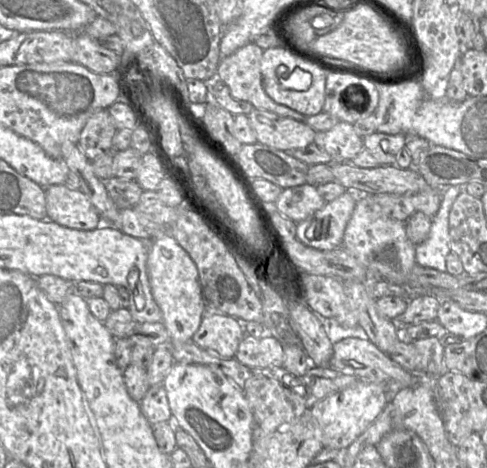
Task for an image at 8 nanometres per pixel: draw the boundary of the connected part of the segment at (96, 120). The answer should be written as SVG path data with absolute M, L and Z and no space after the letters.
M107 110L96 111L83 127L77 146L89 161L113 150L112 139L117 129Z

